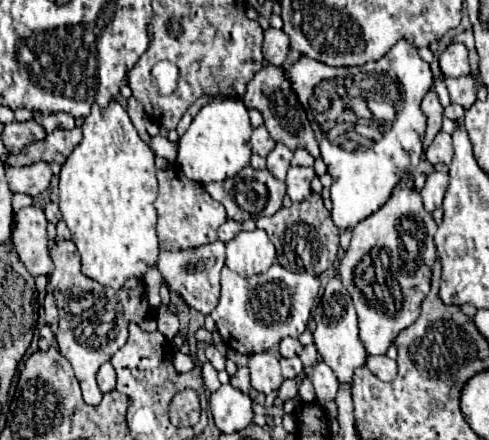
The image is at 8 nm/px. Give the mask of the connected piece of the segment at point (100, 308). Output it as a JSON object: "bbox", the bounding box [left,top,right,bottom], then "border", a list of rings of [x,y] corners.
{"bbox":[48,240,156,406],"border":[[[58,240],[50,250],[54,272],[48,278],[52,288],[58,312],[60,312],[60,328],[56,332],[56,340],[62,356],[72,364],[76,378],[80,380],[80,388],[84,394],[84,402],[96,406],[102,400],[102,392],[96,384],[98,368],[112,358],[112,354],[124,346],[128,338],[128,324],[142,324],[146,318],[156,312],[148,304],[148,296],[142,280],[128,280],[120,290],[106,288],[96,280],[84,278],[80,272],[80,256],[78,248],[72,240]]]}

